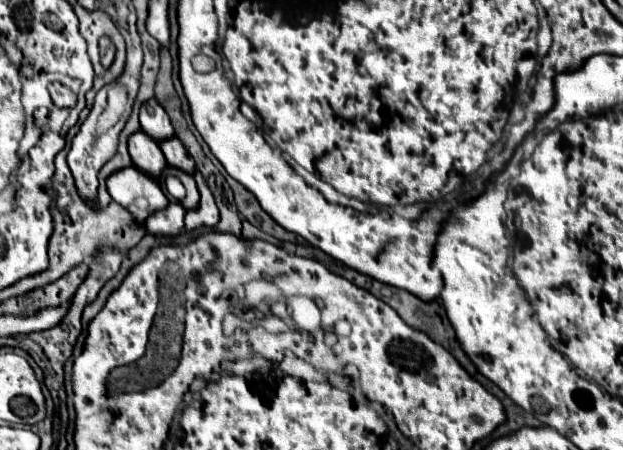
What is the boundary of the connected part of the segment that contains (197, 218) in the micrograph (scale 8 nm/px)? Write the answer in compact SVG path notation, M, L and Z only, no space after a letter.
M201 171L193 173L199 193L201 193L201 201L197 205L197 209L189 209L185 215L185 227L187 229L195 229L195 227L215 227L219 221L219 209L215 205L215 199L211 195L211 189L205 185L205 177L201 175Z

